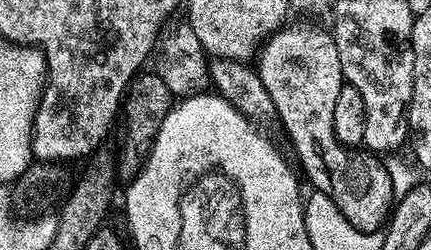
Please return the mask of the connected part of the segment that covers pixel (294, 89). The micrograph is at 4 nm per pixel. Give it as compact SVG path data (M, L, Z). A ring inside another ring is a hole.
M285 25L264 40L264 46L258 51L262 84L273 102L275 118L280 118L300 158L299 170L308 174L313 183L311 186L317 191L325 191L358 229L380 231L394 210L392 178L383 158L364 149L343 147L338 141L334 133L334 100L338 97L338 89L346 85L346 80L331 30L315 26Z

